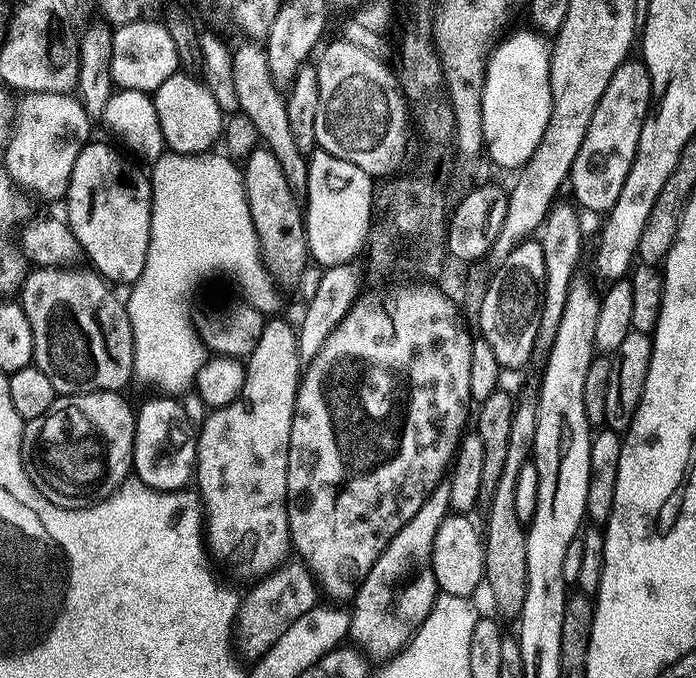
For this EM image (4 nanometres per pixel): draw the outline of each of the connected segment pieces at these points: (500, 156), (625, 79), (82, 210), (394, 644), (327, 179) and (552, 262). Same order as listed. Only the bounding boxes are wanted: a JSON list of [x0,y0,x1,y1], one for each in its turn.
[[482,31,552,168],[570,59,653,214],[66,144,152,286],[350,478,451,662],[303,151,373,269],[538,203,584,342]]

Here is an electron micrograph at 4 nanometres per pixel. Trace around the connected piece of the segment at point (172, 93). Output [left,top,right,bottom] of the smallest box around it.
[151,70,225,156]

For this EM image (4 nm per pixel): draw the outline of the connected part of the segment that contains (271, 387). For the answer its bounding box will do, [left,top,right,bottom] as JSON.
[194,319,302,574]

